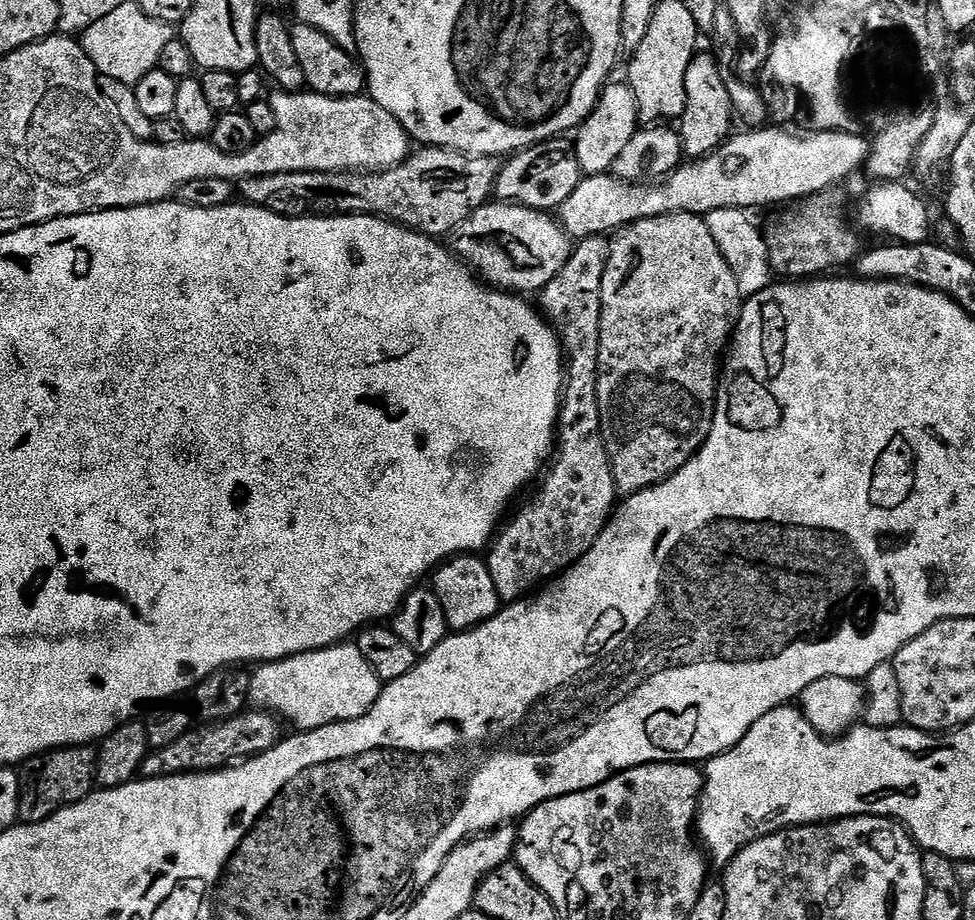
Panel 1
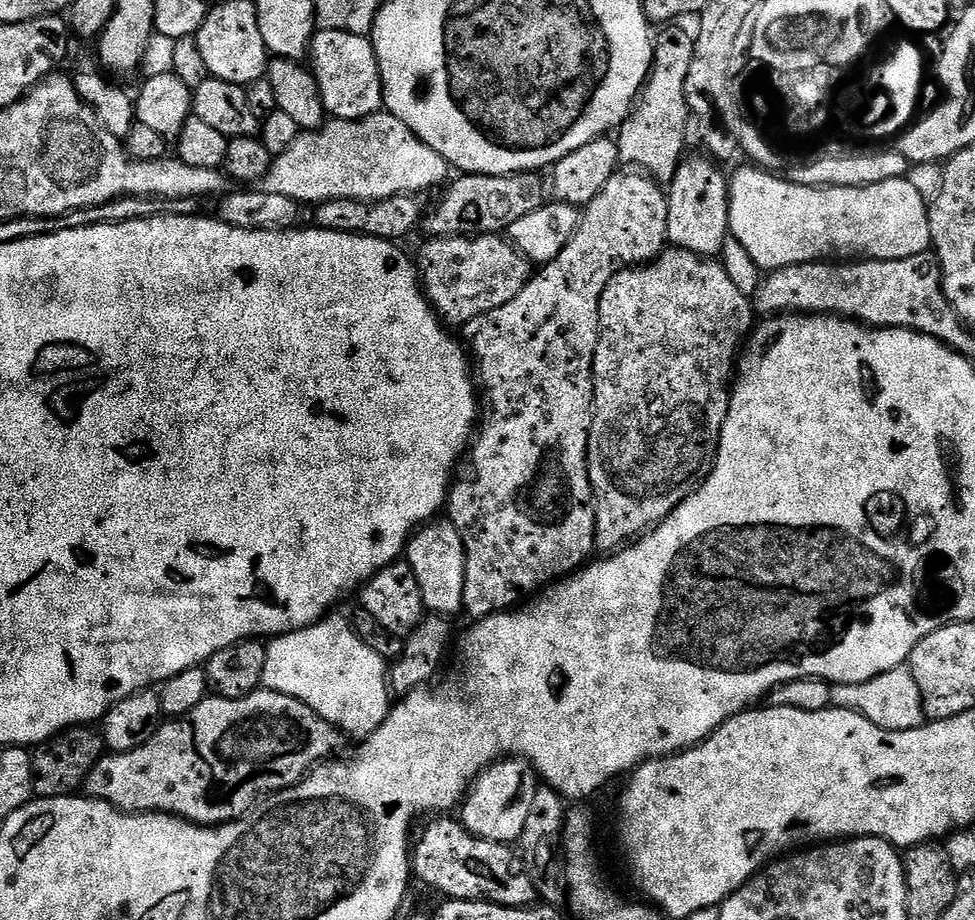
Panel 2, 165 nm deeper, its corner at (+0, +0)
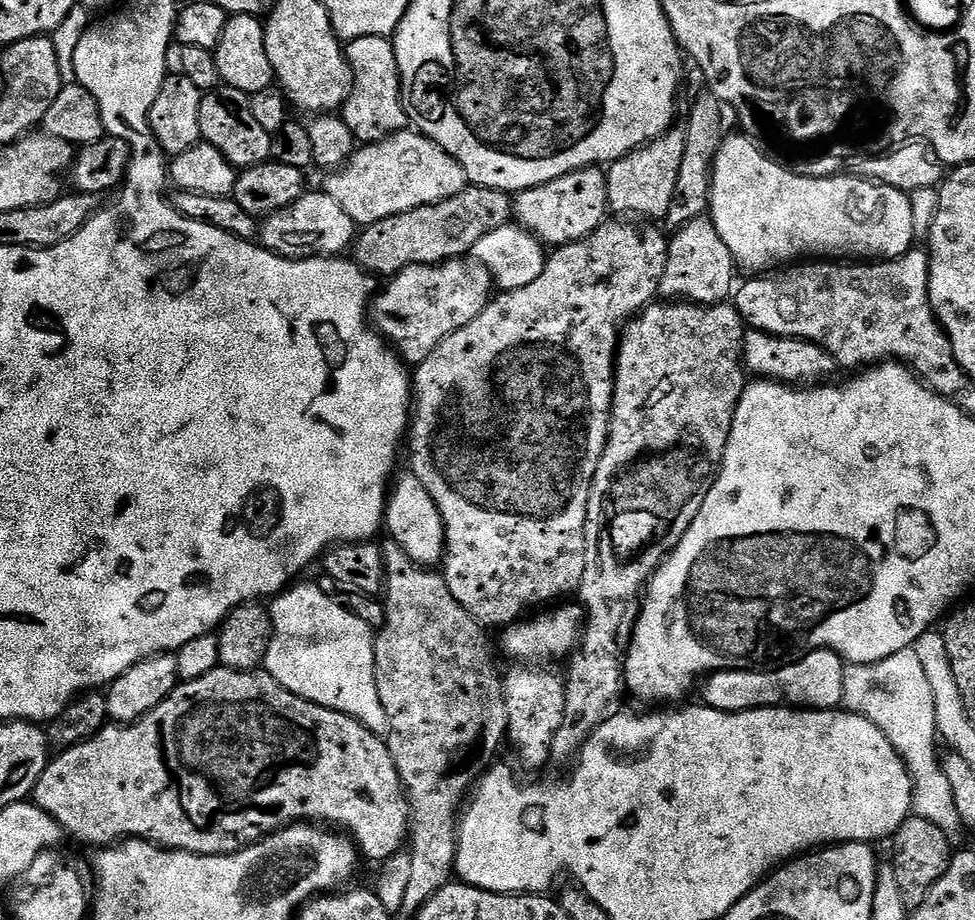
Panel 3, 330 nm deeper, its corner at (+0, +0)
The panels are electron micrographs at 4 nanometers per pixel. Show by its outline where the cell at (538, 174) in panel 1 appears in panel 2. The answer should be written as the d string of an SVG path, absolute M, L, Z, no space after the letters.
M515 172L505 176L460 174L457 177L447 185L448 193L441 198L440 205L433 212L431 209L422 221L422 228L428 231L429 237L500 234L518 222L522 214L530 214L530 210L538 210L546 202L546 180L540 172Z

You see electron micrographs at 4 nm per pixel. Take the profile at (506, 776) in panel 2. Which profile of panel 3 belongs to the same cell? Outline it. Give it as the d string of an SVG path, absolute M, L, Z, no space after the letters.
M512 666L502 680L506 718L507 743L512 743L516 756L528 768L540 768L549 763L552 743L564 713L564 680L552 672L535 672L532 666Z

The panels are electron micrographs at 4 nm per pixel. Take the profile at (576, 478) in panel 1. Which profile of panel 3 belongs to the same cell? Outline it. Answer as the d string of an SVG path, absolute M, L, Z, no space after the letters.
M605 222L578 242L559 245L553 251L556 253L553 256L551 253L545 259L542 274L538 274L530 286L522 286L513 292L500 292L497 300L496 297L489 299L482 314L478 314L474 322L462 326L462 330L454 330L454 334L443 340L434 354L430 354L430 358L415 365L411 373L414 403L410 409L410 427L406 433L406 452L408 448L408 460L412 463L410 472L418 478L418 482L422 482L426 494L430 494L436 503L444 523L442 575L450 594L454 594L454 598L479 624L489 629L503 630L509 624L525 619L533 610L563 601L568 598L563 596L568 596L571 592L573 595L582 582L582 566L586 566L586 510L594 474L608 441L608 427L612 417L612 382L616 377L616 349L622 325L657 299L668 257L668 240L656 229L659 227L644 226L648 228L640 229L635 228L632 225L635 223L632 222L620 223L624 224Z

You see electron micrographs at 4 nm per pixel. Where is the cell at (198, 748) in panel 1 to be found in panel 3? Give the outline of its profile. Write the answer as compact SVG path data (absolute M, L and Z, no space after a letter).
M217 666L214 670L210 670L210 674L202 674L202 678L185 680L177 684L176 689L161 704L154 706L154 710L146 713L141 720L135 720L133 724L126 725L109 723L89 740L75 744L73 748L57 751L49 759L46 770L42 770L42 778L38 778L30 800L46 814L50 814L50 818L56 821L56 825L67 835L69 832L74 839L81 840L84 844L111 846L131 838L146 840L149 844L165 850L193 852L199 856L225 856L231 852L237 852L250 844L257 844L259 840L263 840L272 832L277 832L279 828L287 828L289 824L297 822L319 822L321 825L343 830L354 841L365 861L388 860L405 847L410 836L406 789L400 782L394 760L390 758L387 743L377 733L371 732L354 718L330 710L326 706L318 706L309 700L303 700L301 696L295 696L290 690L282 687L266 670L239 672Z

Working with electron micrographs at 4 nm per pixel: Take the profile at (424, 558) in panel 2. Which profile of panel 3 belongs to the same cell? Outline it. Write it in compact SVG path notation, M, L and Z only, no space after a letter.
M411 474L397 475L391 485L388 502L384 510L384 524L390 535L391 543L399 548L421 568L432 570L444 558L444 523L438 514L436 503L418 478Z

